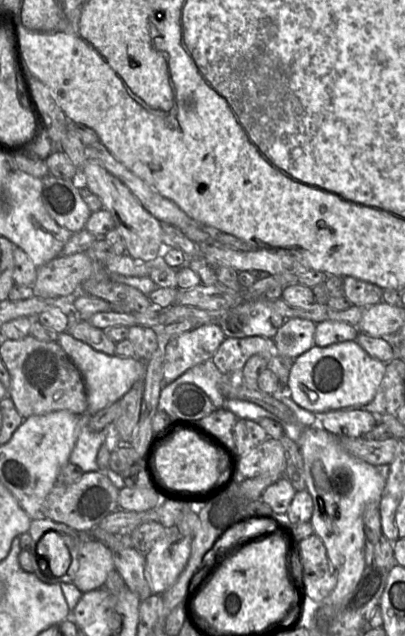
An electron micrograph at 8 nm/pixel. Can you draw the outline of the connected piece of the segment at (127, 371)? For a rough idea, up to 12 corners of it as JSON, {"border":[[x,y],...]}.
{"border":[[59,333],[83,378],[85,418],[119,401],[145,375],[145,361],[108,355]]}

